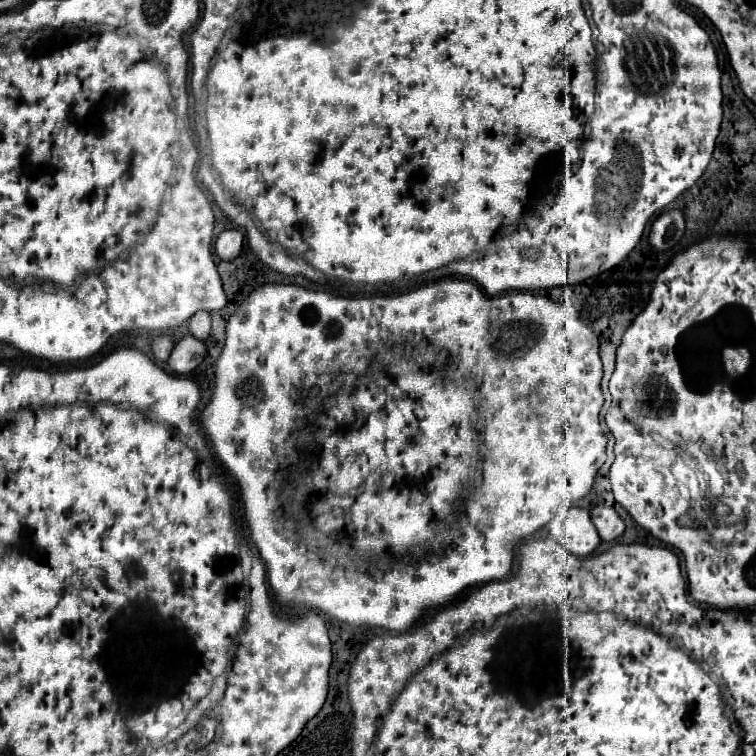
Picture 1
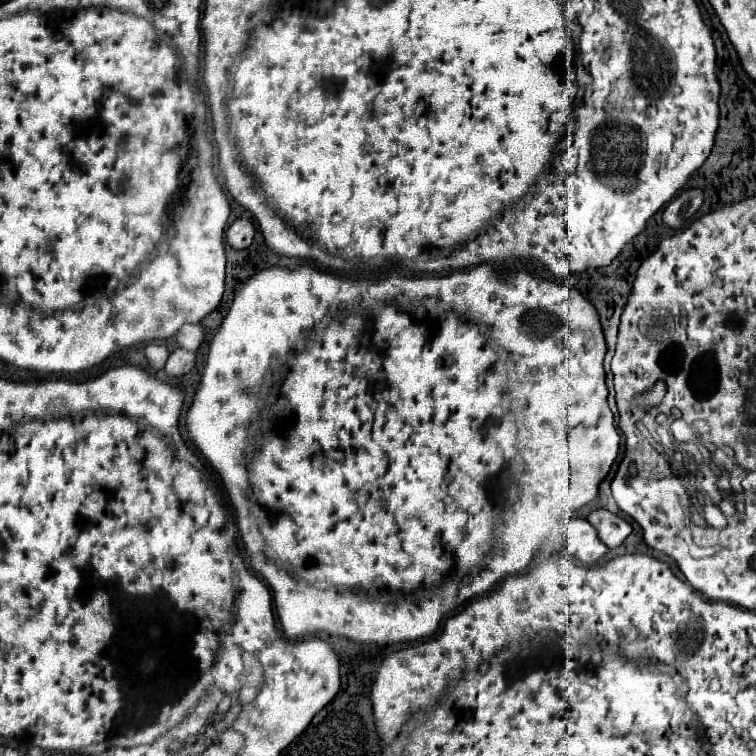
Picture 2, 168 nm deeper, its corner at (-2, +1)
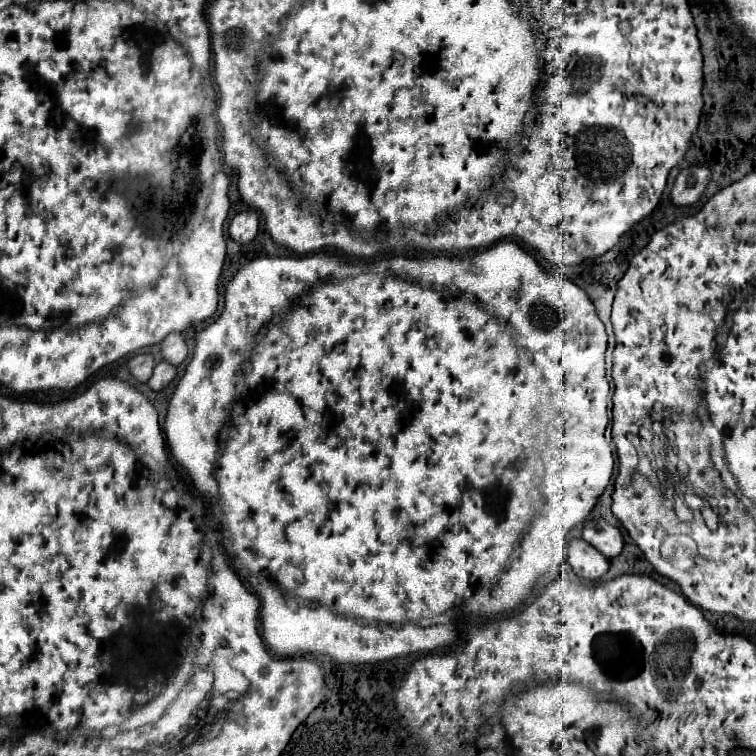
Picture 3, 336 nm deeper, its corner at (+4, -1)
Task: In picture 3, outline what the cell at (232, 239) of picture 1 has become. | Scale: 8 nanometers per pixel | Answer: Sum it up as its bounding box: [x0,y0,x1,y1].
[228,210,258,244]

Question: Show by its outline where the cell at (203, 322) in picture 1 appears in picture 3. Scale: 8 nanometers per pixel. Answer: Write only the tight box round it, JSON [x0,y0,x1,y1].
[162,332,188,366]

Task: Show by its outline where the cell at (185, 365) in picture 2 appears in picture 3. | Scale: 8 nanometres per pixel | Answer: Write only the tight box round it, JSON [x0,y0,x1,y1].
[148,362,176,390]

